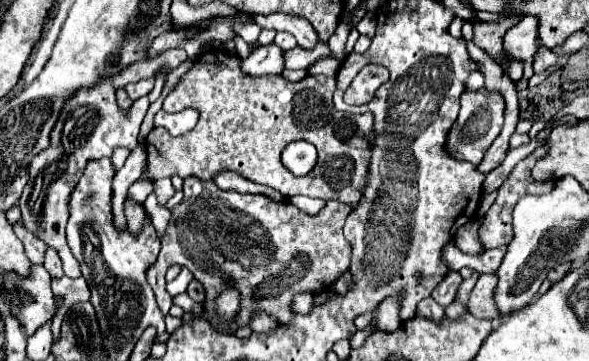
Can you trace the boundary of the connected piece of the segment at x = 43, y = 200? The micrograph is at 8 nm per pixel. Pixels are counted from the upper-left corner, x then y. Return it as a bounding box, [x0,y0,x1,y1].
[18,79,150,277]

